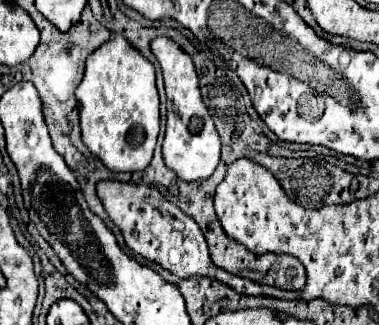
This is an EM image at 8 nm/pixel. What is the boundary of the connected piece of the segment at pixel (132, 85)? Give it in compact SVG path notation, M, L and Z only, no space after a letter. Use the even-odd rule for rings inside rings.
M112 36L88 56L76 98L80 104L82 142L108 170L138 172L150 164L160 126L154 66L128 40Z

